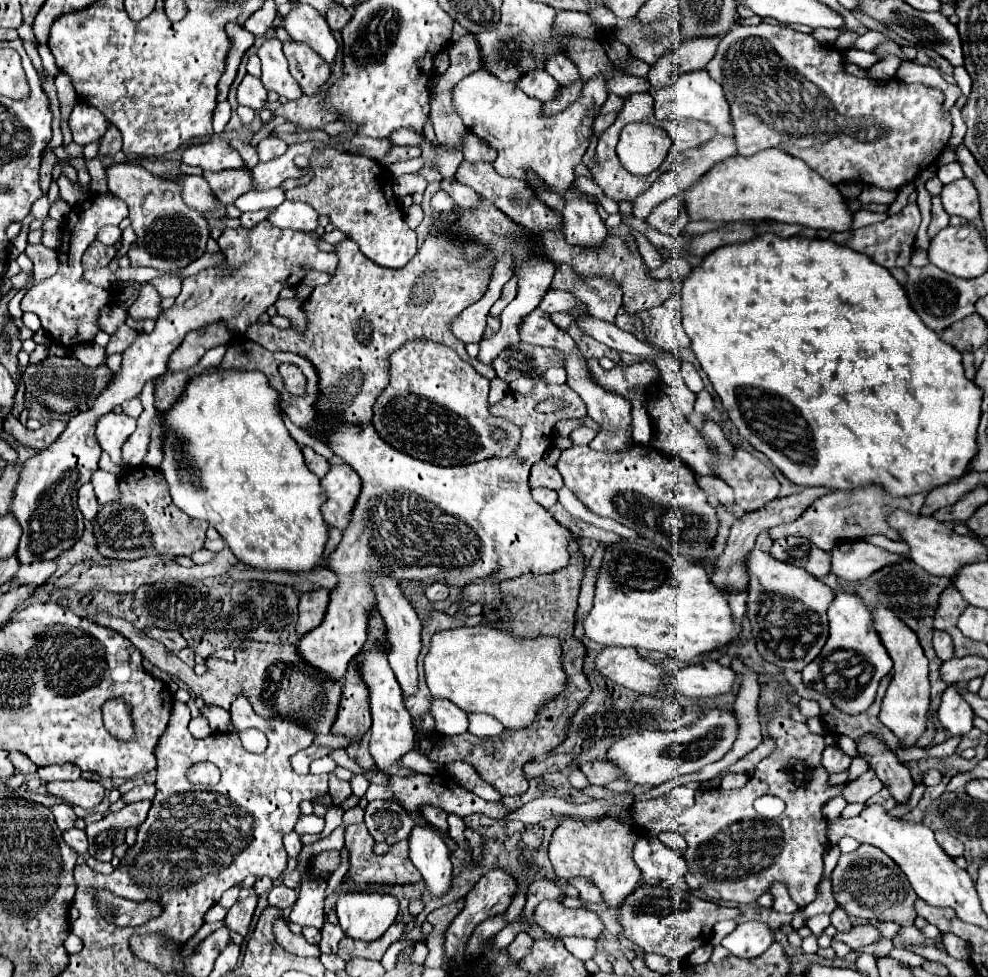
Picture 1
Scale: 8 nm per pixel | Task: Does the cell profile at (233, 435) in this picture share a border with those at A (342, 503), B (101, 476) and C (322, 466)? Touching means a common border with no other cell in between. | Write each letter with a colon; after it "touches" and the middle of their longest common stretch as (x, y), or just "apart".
A: touches (324, 502)
B: apart
C: touches (307, 465)

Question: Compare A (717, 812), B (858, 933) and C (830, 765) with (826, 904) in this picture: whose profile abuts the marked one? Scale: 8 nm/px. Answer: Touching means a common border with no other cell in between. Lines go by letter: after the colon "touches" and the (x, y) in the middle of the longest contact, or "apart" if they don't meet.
A: touches (816, 896)
B: apart
C: apart

